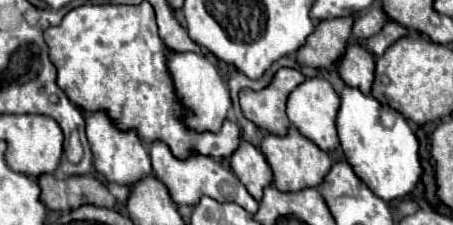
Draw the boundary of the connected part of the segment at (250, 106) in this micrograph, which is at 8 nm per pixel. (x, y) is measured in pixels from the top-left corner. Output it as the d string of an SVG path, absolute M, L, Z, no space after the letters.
M281 68L263 90L241 90L239 102L245 118L259 128L283 136L289 128L285 114L285 102L293 88L297 88L305 76L293 68Z

